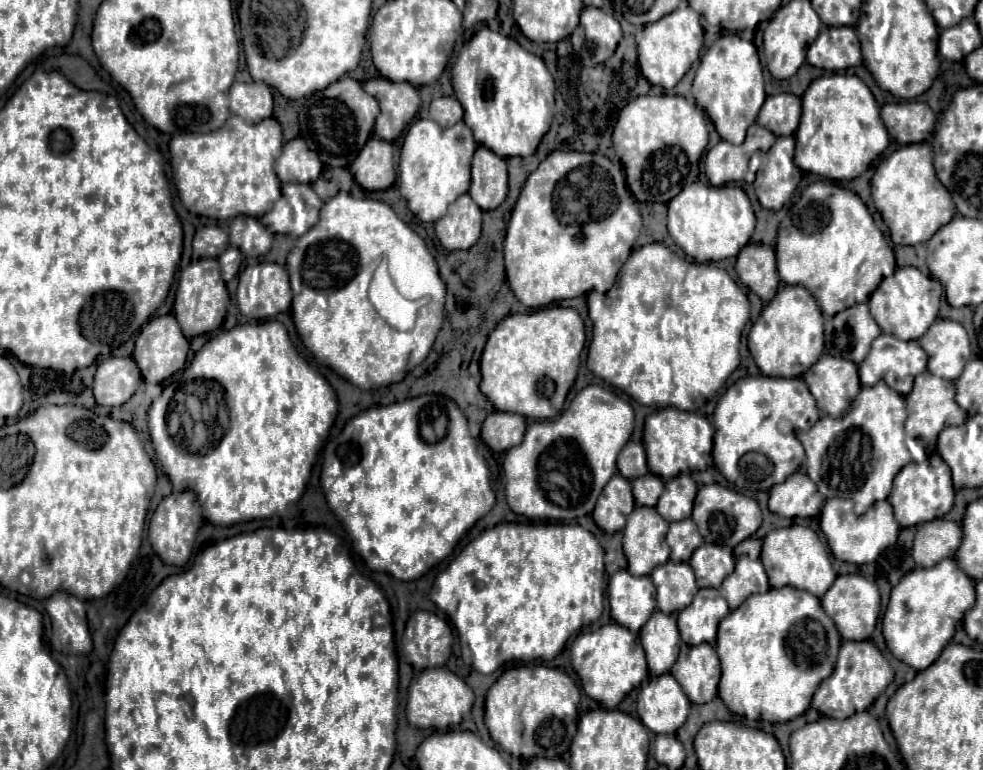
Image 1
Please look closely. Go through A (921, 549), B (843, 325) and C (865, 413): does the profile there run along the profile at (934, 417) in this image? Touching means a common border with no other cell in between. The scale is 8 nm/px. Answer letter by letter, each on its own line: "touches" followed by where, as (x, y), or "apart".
A: apart
B: apart
C: touches (904, 420)

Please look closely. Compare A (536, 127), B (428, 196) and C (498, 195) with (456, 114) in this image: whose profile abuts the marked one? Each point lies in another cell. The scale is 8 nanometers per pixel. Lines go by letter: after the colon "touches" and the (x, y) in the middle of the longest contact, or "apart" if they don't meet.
A: touches (459, 101)
B: touches (441, 125)
C: apart

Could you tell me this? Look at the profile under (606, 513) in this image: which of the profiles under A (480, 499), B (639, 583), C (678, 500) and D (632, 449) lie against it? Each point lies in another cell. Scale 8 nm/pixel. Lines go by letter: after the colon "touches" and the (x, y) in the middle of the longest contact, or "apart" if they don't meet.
A: apart
B: apart
C: apart
D: touches (623, 477)

